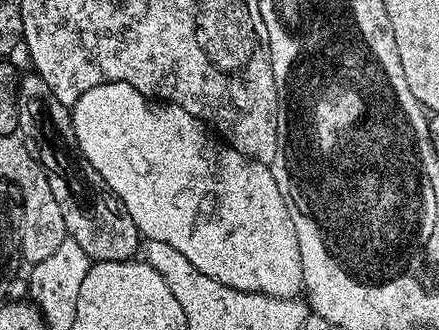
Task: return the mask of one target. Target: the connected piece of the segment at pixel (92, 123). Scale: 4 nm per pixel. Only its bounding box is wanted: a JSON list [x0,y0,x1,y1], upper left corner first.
[70,82,304,300]

